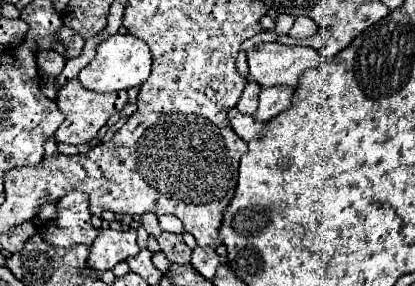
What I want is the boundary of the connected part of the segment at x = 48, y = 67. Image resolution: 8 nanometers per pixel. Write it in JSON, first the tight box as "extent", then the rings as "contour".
{"extent":[36,50,66,78],"contour":[[[46,50],[46,52],[42,52],[42,56],[36,56],[36,64],[38,64],[38,70],[42,70],[44,76],[56,78],[56,76],[62,72],[66,60],[64,60],[64,56],[60,56],[58,52]]]}

